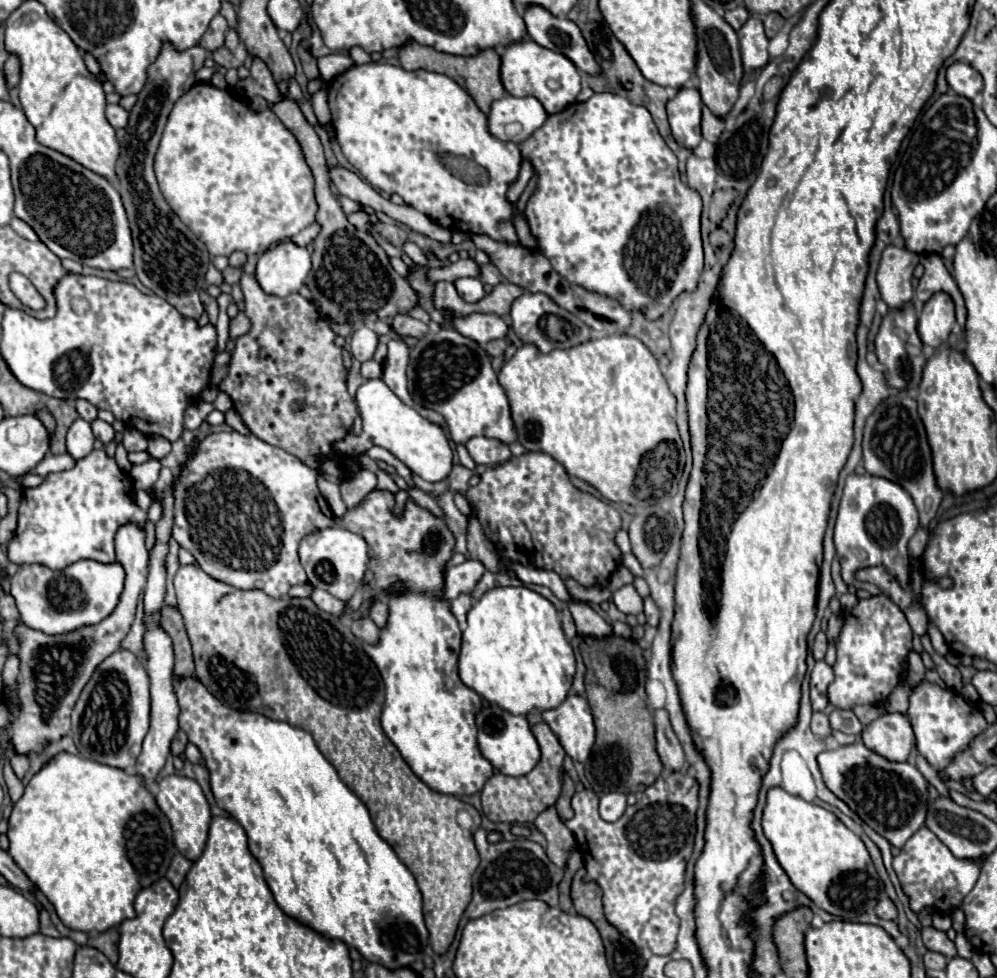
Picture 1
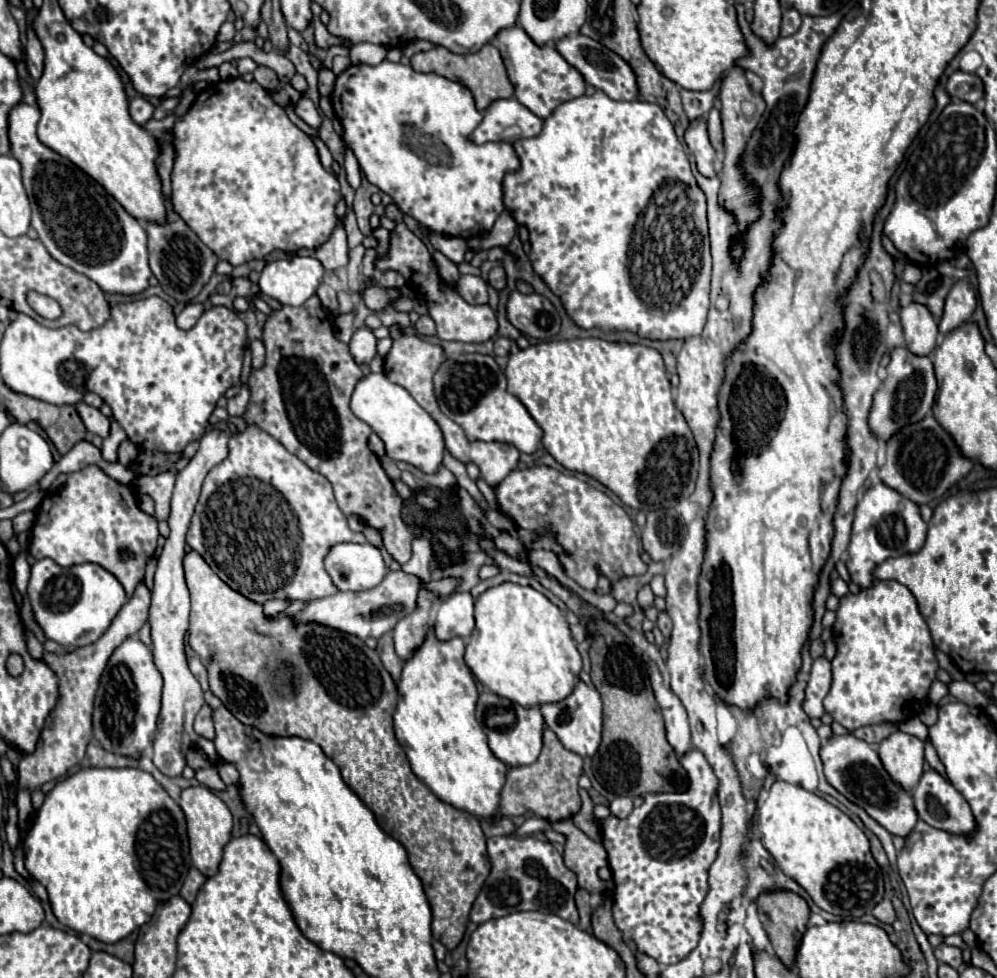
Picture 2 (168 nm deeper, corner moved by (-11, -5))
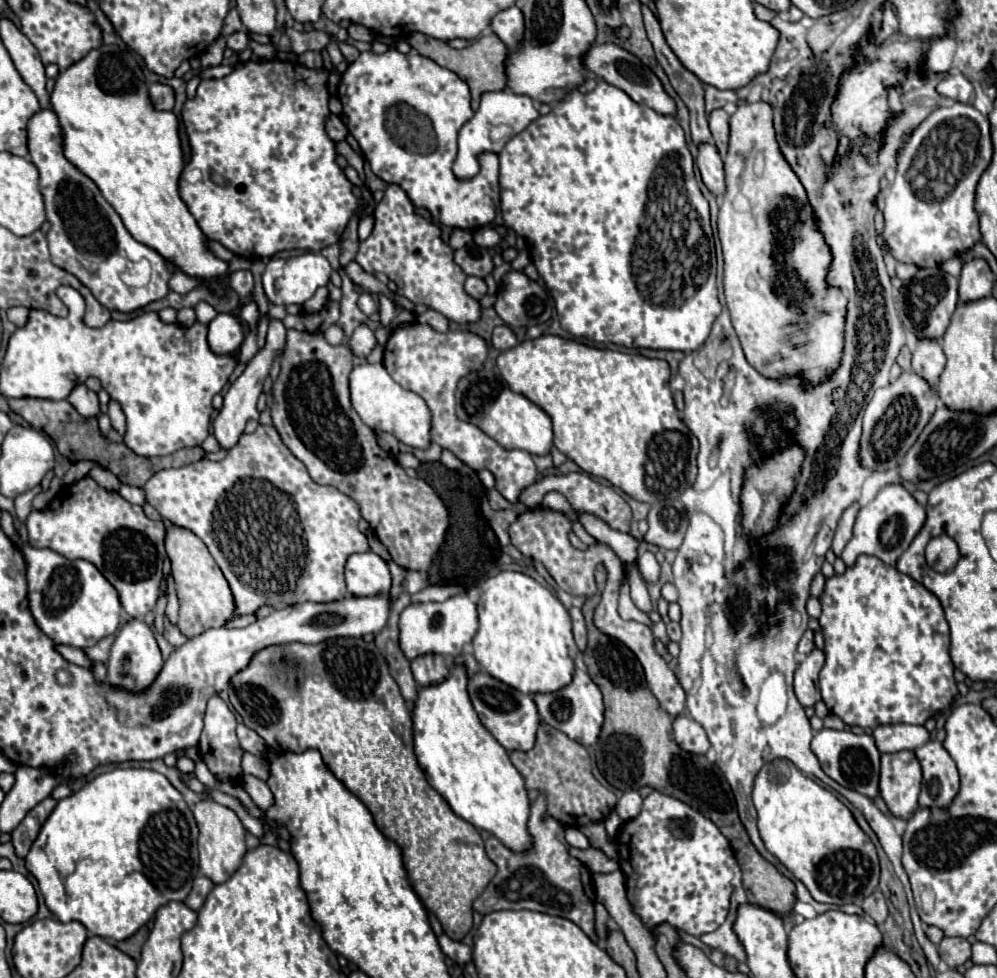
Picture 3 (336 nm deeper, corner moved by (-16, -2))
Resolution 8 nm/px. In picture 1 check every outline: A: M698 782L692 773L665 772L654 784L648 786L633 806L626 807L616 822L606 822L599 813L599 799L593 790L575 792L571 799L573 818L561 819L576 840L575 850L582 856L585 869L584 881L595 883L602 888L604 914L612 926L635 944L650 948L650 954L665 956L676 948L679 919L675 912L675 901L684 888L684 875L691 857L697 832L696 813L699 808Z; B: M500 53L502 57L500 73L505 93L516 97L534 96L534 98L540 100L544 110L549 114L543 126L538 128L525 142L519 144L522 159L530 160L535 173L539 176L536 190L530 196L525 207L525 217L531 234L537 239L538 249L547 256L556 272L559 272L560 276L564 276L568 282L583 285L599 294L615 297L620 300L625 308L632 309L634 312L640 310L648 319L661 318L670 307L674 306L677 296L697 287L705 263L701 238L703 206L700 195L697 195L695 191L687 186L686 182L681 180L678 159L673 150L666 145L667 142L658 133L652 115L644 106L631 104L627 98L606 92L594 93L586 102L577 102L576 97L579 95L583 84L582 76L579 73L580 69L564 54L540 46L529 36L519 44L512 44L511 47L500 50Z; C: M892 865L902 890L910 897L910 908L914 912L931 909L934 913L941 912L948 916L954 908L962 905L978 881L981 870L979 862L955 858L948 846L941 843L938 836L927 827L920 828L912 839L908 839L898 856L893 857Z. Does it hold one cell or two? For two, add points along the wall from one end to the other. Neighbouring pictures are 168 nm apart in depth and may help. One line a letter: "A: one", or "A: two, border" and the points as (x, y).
A: one
B: two, border (576, 102), (570, 103), (564, 109), (549, 115)
C: one

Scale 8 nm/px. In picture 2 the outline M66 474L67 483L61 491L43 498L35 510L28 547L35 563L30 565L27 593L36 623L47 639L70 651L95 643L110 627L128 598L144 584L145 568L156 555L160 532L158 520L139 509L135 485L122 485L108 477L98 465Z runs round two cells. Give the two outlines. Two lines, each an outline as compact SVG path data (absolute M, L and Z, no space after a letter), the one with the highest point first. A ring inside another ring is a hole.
M89 465L67 474L67 483L61 491L41 500L35 510L35 522L30 530L28 553L35 560L49 558L62 567L82 563L95 563L111 573L125 589L128 598L144 584L147 563L155 556L159 543L158 520L139 509L135 485L122 485L108 477L98 465Z
M49 558L35 560L30 565L27 593L36 623L47 639L68 651L95 643L128 601L123 586L101 565L82 563L65 568Z

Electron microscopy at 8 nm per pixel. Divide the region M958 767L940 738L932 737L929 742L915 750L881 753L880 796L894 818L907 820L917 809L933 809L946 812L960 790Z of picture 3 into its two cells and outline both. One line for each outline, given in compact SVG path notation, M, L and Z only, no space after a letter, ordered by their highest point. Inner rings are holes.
M932 737L922 747L913 752L921 765L923 779L919 792L919 809L933 809L946 812L960 790L958 767L940 738Z
M913 750L881 753L879 795L894 818L906 821L919 809L922 779L921 765Z

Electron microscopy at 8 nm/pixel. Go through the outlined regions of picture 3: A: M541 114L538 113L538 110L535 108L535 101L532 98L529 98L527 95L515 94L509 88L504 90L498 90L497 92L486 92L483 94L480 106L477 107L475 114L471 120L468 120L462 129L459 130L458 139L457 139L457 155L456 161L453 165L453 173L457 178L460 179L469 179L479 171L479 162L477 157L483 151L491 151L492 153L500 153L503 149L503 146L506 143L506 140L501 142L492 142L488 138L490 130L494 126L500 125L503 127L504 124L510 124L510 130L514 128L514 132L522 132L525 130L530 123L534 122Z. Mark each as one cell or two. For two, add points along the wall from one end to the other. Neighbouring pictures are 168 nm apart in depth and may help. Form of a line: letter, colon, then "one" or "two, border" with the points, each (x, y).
A: one

